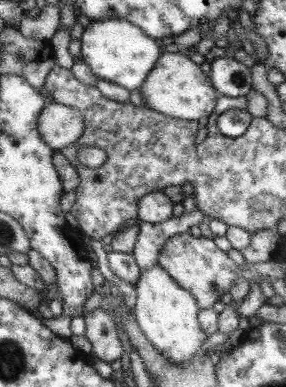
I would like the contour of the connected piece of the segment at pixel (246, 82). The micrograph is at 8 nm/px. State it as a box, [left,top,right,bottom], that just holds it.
[205,57,252,97]

